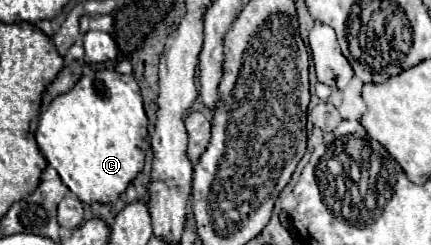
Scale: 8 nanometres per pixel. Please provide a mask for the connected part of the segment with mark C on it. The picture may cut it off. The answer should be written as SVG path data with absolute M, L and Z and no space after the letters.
M100 70L92 76L84 74L70 92L52 100L40 114L36 142L48 164L84 204L114 204L144 168L146 126L148 118L134 76Z

